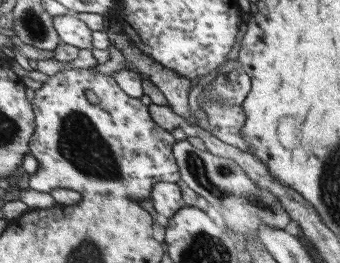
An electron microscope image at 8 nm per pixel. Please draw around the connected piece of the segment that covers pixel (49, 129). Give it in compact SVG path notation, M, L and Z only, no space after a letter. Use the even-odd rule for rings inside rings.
M84 60L76 64L76 68L69 68L65 63L66 70L60 70L58 74L50 76L50 80L42 83L42 87L35 91L34 110L37 112L37 133L32 137L30 144L30 153L37 159L39 166L35 173L29 177L29 189L34 191L42 191L42 193L50 193L52 189L64 187L64 189L74 189L78 193L110 193L112 189L118 191L116 194L125 194L134 196L138 200L144 200L152 195L153 185L159 181L170 181L177 183L182 181L181 166L178 165L177 157L174 157L174 145L178 143L176 137L171 132L160 127L150 117L150 105L146 105L146 101L141 101L140 98L129 97L118 85L118 82L108 75L103 73L93 73L91 70L91 62ZM86 89L90 89L96 93L99 103L92 104L86 98Z

